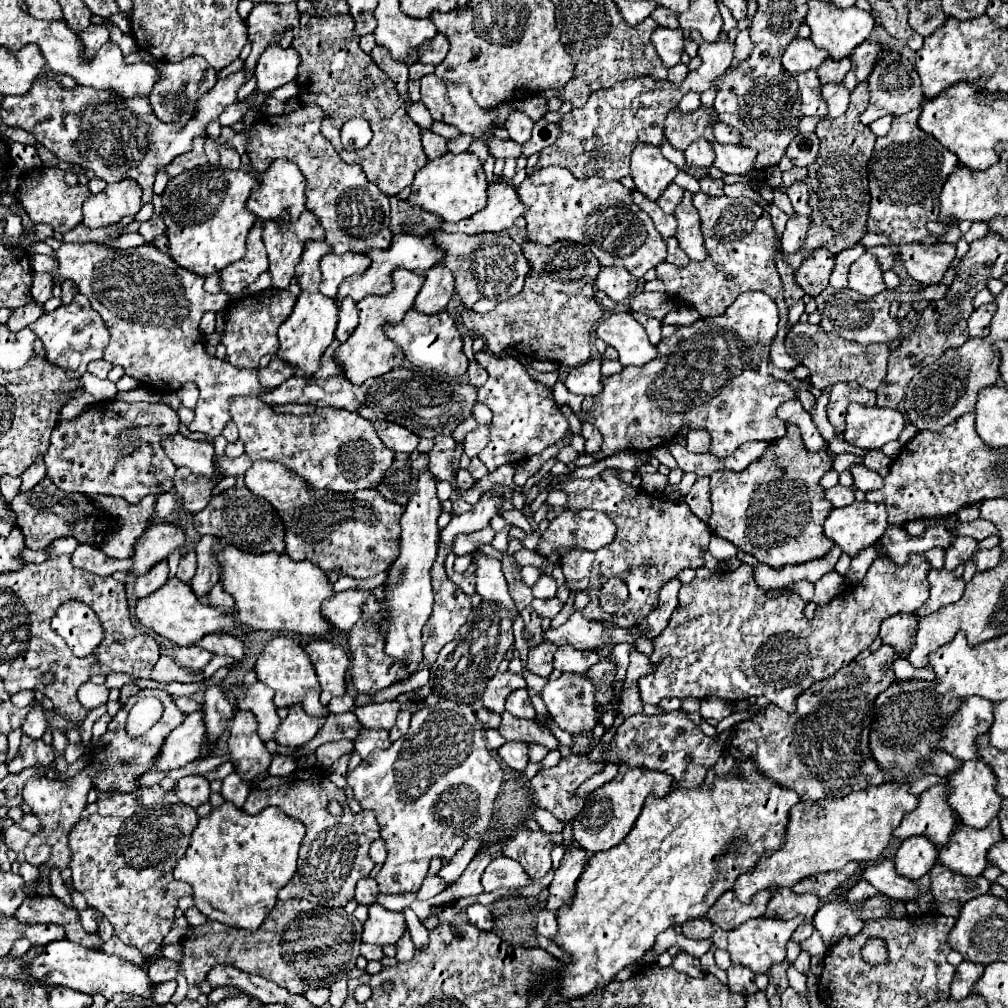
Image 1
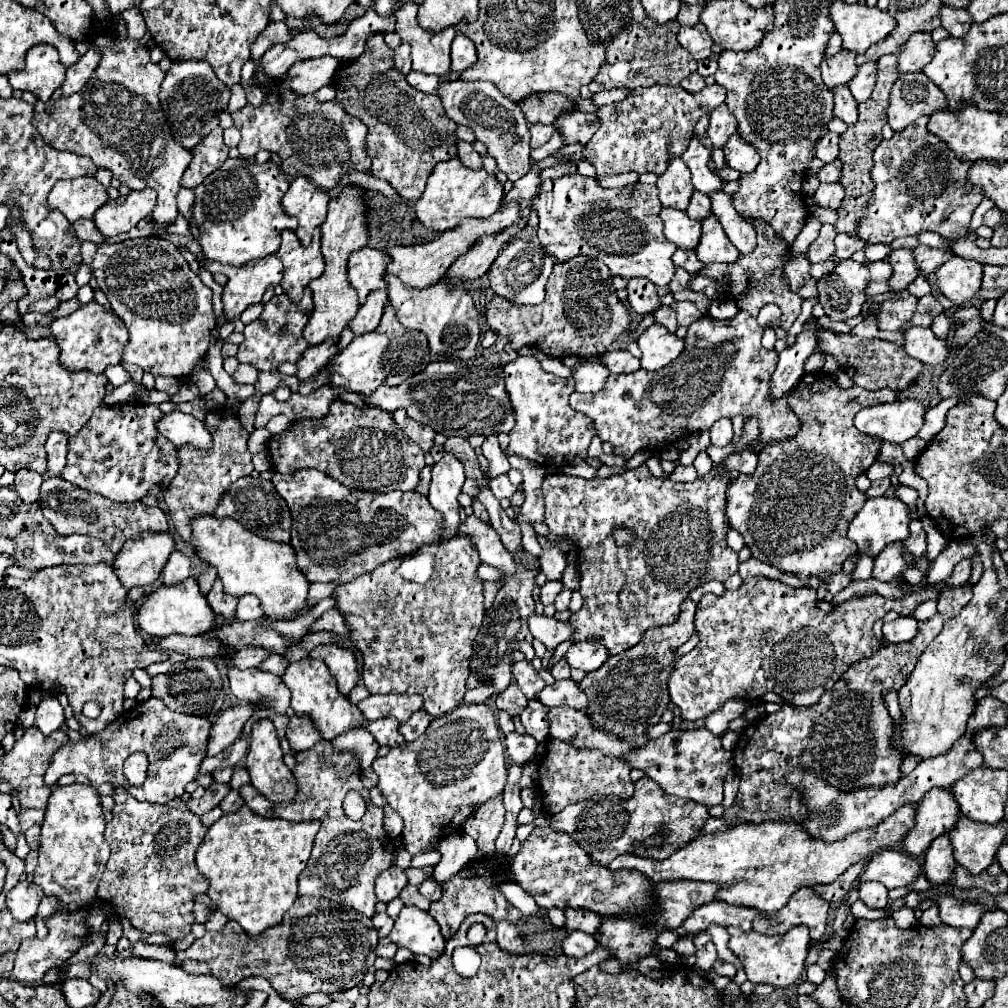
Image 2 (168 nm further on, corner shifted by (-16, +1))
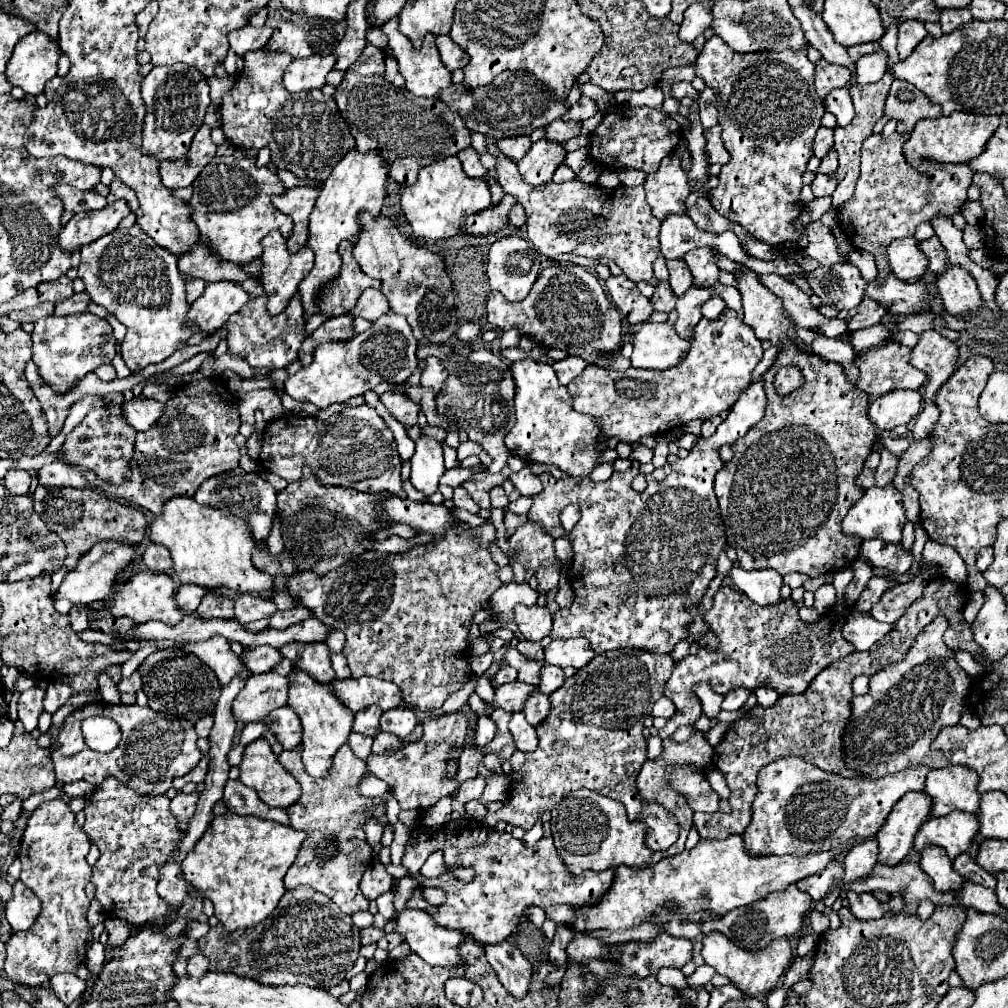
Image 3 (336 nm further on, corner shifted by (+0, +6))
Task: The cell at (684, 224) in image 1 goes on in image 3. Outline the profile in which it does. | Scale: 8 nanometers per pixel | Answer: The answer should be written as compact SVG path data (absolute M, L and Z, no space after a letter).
M696 248L684 256L694 282L714 286L718 280L718 258L712 248Z

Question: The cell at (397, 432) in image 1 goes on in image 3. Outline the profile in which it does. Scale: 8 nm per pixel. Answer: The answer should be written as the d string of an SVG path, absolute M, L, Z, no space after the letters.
M384 392L384 394L380 396L380 400L382 400L382 404L386 406L386 410L388 410L400 424L404 424L406 428L416 424L416 418L418 418L418 412L420 412L420 404L412 402L406 394Z

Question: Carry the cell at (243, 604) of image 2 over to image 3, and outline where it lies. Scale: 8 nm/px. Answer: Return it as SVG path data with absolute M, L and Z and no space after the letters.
M240 594L234 600L234 614L236 614L236 620L242 624L256 622L264 616L272 616L274 612L276 612L274 602L266 598L258 598L252 594Z

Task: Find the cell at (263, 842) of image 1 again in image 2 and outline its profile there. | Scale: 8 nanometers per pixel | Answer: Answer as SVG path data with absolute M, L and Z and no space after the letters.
M244 805L236 813L222 815L208 829L196 853L198 869L210 881L208 897L252 937L278 925L298 897L296 881L310 859L318 829L320 823L316 821L288 823L284 819L268 819Z

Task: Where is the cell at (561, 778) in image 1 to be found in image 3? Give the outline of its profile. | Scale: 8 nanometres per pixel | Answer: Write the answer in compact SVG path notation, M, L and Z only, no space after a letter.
M618 650L608 654L594 656L586 668L566 678L564 686L560 686L552 696L552 712L550 716L536 726L538 732L538 748L534 752L526 752L524 766L510 776L510 802L498 810L496 814L486 814L482 822L494 828L498 820L506 820L514 826L530 830L544 812L550 812L568 792L578 788L588 788L600 792L602 796L614 798L624 804L628 818L642 818L648 826L648 848L650 850L666 850L678 838L678 822L676 818L664 810L660 804L646 804L638 798L636 792L636 774L646 762L646 740L642 736L644 718L650 716L656 700L664 696L664 684L670 678L674 668L674 660L670 654L648 654L646 650Z

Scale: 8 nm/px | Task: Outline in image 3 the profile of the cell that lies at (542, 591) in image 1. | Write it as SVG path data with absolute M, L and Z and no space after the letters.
M502 584L494 594L492 594L492 610L496 612L498 616L498 622L500 624L508 624L512 618L512 612L514 612L514 606L516 604L526 604L526 606L532 606L536 604L536 598L538 598L538 592L530 586L530 584Z

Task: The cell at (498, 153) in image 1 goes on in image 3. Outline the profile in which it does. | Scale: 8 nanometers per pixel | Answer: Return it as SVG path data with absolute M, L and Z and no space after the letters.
M554 120L552 124L548 124L546 128L546 140L554 142L554 144L564 144L566 140L574 138L580 134L580 124L578 122L560 122L560 120Z

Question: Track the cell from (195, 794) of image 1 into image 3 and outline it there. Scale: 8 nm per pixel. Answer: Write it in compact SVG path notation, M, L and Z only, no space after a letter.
M178 792L172 802L170 802L170 810L176 816L176 820L186 820L192 818L194 810L196 810L196 802L198 802L200 792L192 792L192 794L182 794Z

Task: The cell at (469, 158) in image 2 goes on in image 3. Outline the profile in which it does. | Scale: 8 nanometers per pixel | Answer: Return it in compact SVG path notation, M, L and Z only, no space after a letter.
M468 146L468 148L460 150L458 160L460 160L460 164L462 164L464 172L466 172L470 178L480 178L480 176L484 176L484 174L486 174L486 168L480 164L478 154L476 154L476 150L474 150L474 148L470 148L470 146Z

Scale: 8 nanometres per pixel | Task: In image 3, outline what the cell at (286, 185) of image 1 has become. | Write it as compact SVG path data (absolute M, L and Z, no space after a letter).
M296 186L296 188L288 188L284 194L272 196L272 204L294 220L292 236L286 242L290 252L298 252L300 246L306 244L308 216L314 208L316 198L318 198L318 188L314 188L314 186L302 186L302 188Z

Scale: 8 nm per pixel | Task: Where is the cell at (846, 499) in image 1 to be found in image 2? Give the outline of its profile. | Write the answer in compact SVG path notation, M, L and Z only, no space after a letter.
M880 479L876 483L872 483L872 487L866 491L868 497L876 497L876 495L884 495L888 489L892 487L892 481L890 479Z

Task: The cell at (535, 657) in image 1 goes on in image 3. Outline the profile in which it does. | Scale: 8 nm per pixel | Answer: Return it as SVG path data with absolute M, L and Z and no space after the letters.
M542 666L542 674L540 674L540 692L544 694L552 694L554 690L558 690L564 684L564 672L558 666Z

